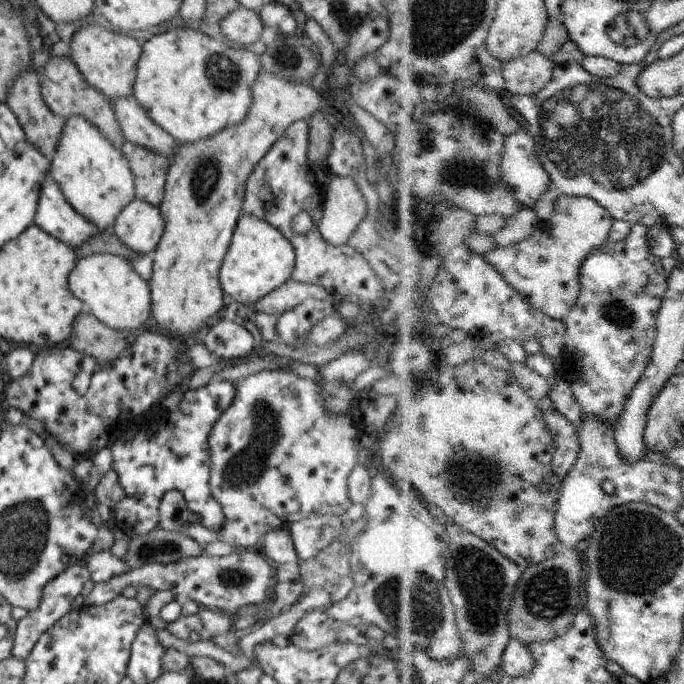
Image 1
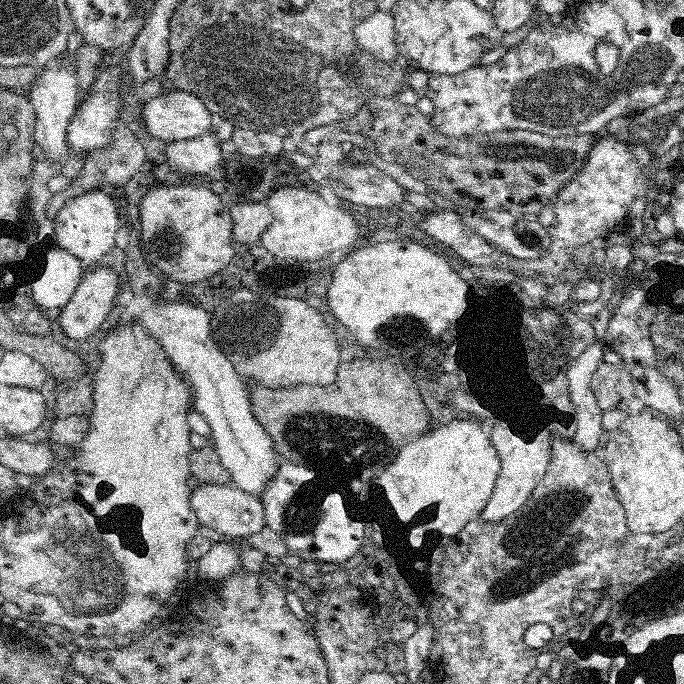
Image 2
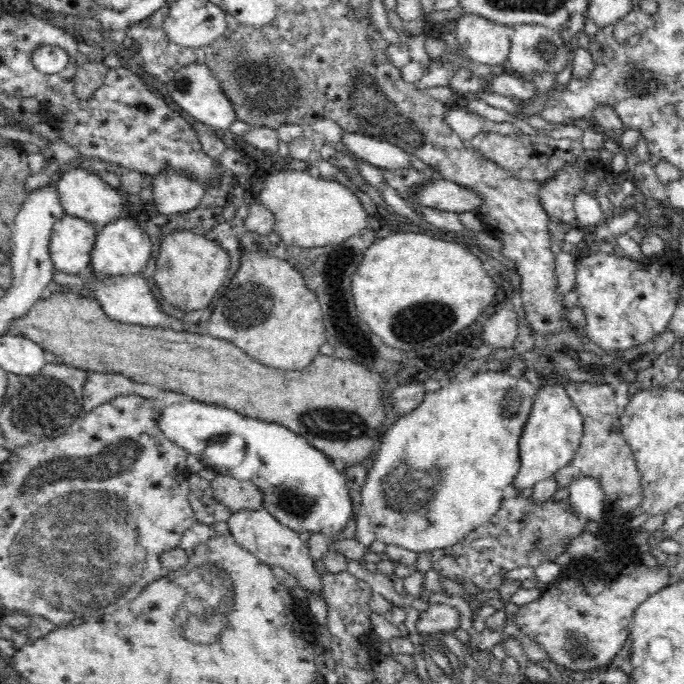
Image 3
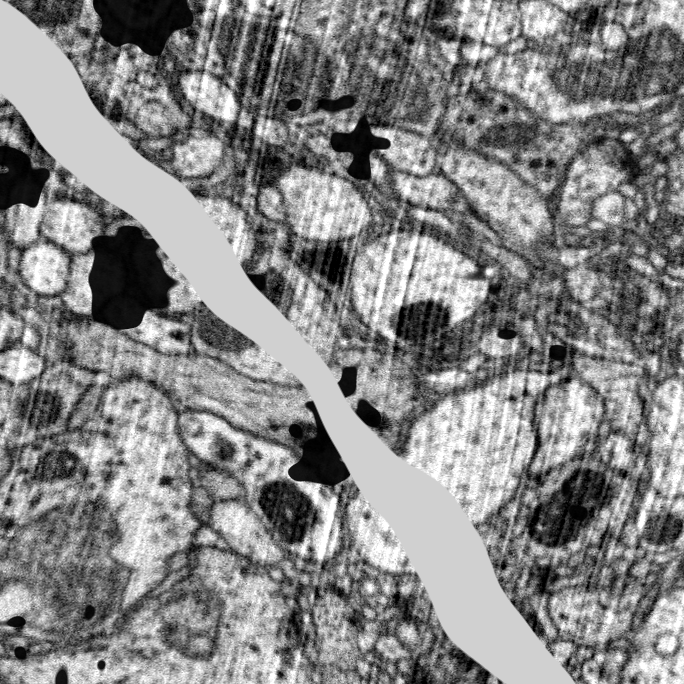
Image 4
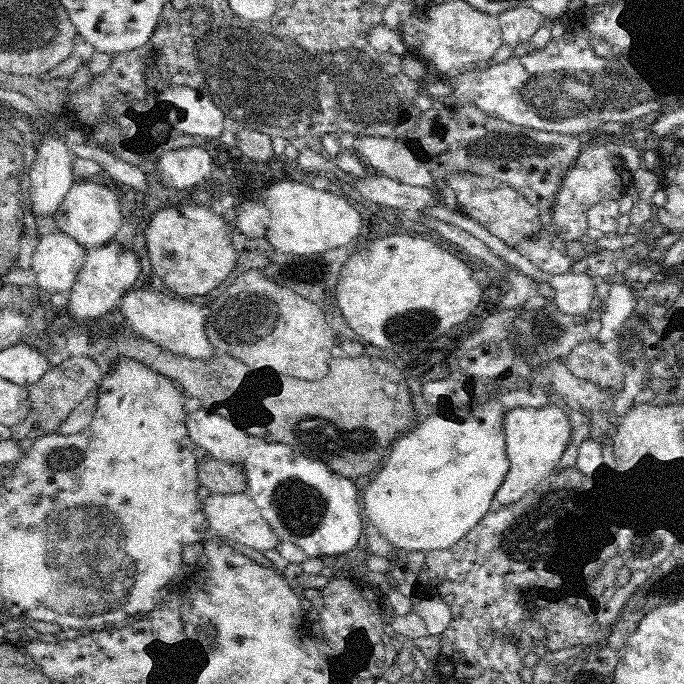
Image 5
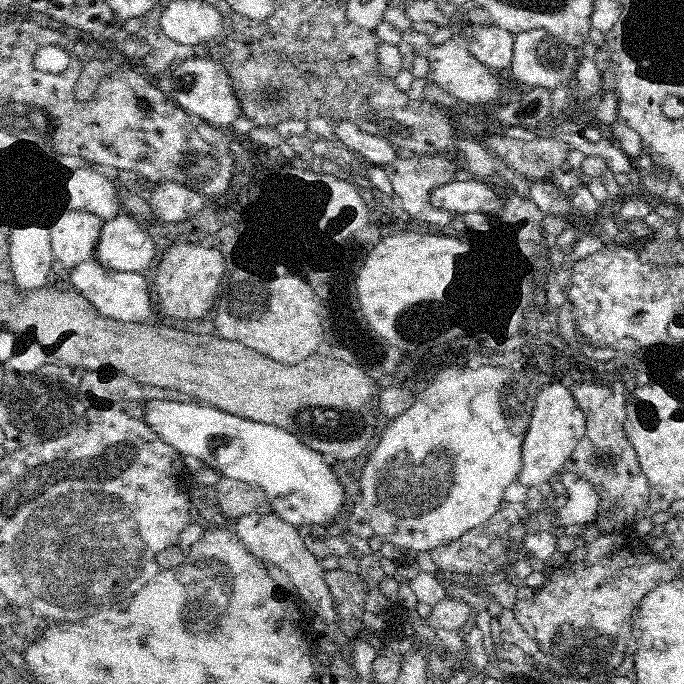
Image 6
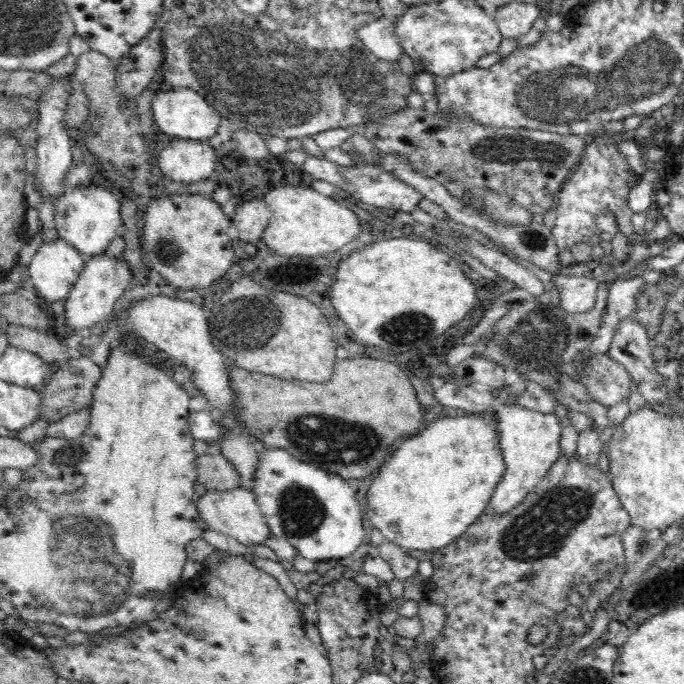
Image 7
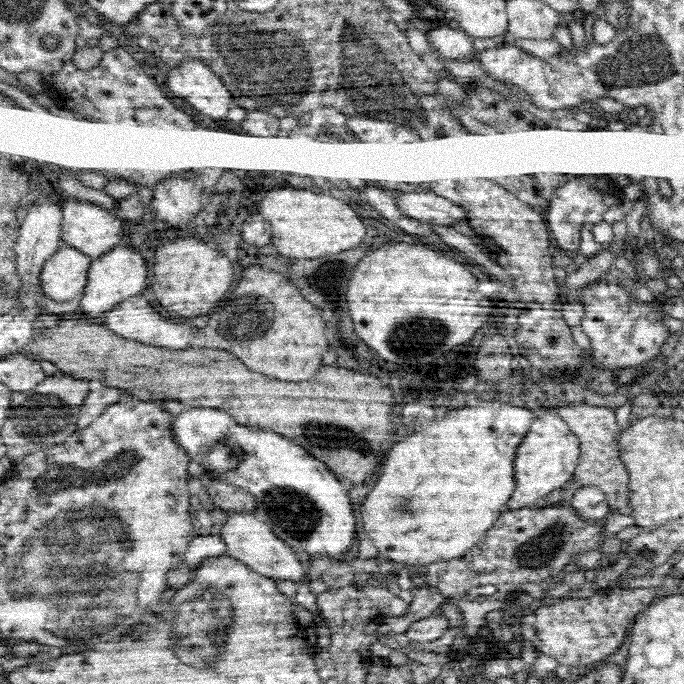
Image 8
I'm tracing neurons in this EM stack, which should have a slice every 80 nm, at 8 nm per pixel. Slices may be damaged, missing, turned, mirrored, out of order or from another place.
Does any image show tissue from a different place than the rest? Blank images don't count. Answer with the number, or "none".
1

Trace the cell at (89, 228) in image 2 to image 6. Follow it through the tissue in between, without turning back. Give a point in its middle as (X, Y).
(83, 190)

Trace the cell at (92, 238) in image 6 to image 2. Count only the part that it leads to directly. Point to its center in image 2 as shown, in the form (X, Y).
(55, 277)

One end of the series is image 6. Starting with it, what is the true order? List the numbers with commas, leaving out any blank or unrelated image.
6, 3, 8, 4, 5, 7, 2

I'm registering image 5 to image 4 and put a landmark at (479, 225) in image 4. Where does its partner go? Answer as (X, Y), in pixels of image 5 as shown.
(476, 228)

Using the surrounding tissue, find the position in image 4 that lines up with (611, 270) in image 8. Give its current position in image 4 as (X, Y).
(618, 240)

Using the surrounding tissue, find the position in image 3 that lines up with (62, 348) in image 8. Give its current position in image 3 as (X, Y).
(63, 331)

